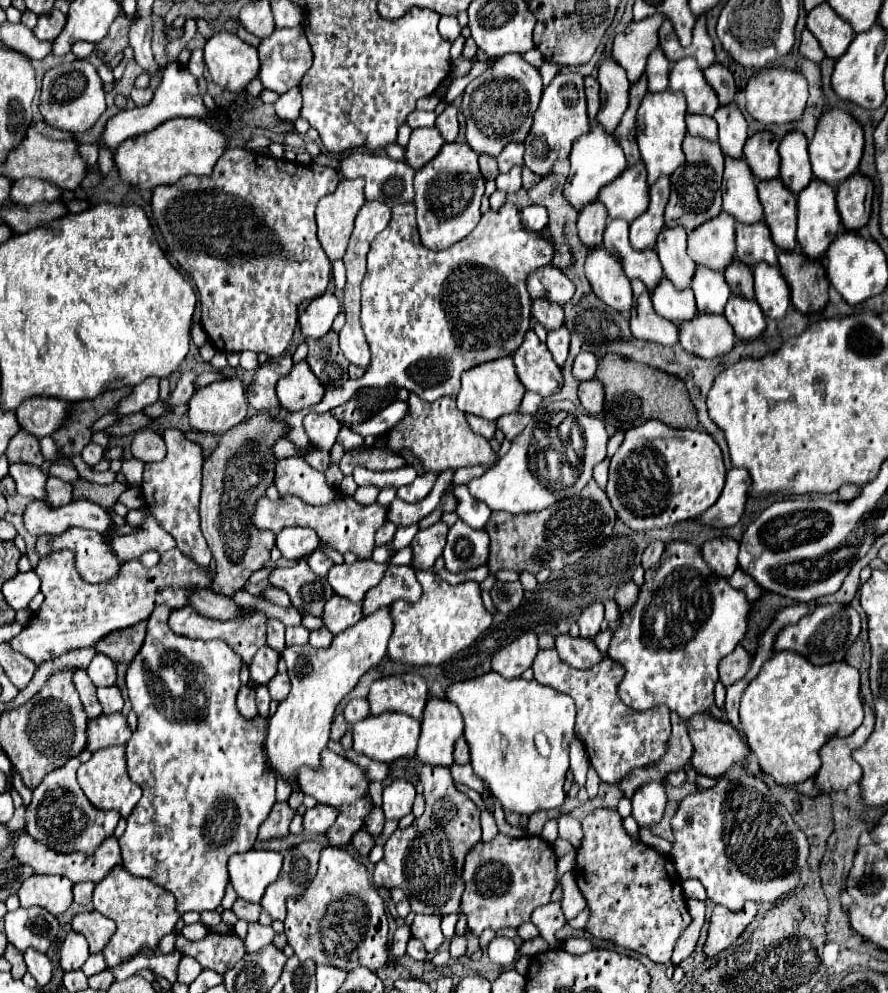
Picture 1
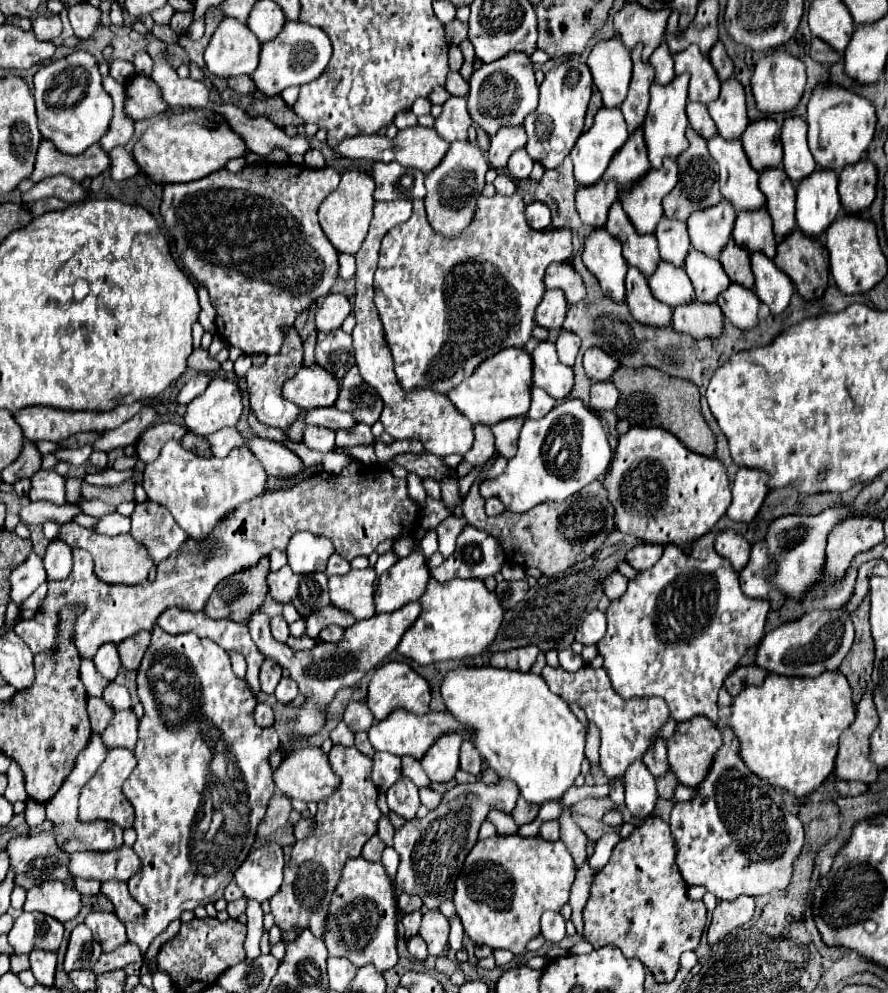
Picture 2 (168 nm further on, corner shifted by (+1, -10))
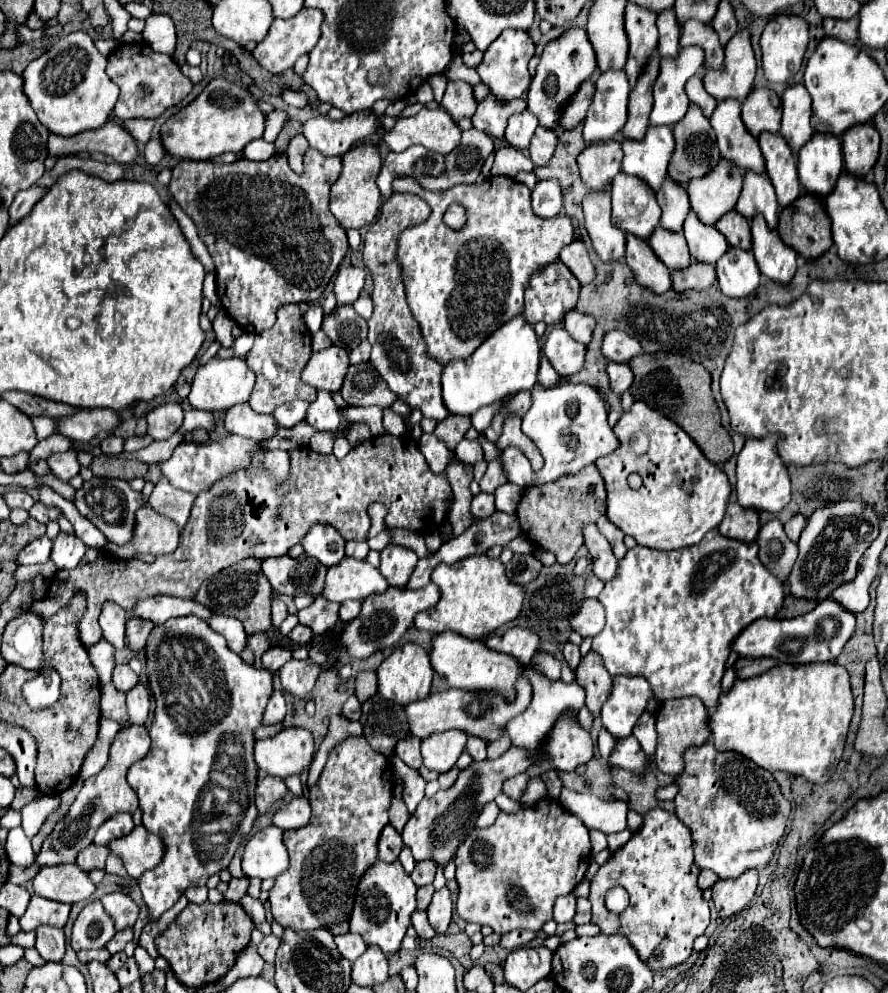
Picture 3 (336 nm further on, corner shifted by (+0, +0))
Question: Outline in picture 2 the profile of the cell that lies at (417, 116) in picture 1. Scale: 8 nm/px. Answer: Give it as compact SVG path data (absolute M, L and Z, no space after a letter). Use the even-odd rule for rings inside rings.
M403 111L403 113L399 113L397 117L395 117L395 121L393 121L399 129L407 129L407 127L415 127L417 125L417 117L411 113L411 111Z

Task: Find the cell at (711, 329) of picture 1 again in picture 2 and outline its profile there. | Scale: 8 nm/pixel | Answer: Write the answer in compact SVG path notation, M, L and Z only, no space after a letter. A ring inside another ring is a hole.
M693 299L689 305L679 305L677 309L673 309L673 329L679 335L689 335L691 339L717 339L723 333L723 327L725 327L725 317L717 303L707 305Z

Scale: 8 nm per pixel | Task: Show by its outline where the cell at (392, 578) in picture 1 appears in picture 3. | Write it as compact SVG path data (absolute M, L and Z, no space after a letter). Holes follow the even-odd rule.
M392 543L380 553L380 573L390 585L404 587L416 567L416 561L418 555L412 549Z

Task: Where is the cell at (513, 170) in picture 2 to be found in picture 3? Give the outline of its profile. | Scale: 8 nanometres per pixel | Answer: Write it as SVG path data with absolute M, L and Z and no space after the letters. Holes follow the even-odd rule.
M528 109L524 113L516 113L508 119L508 129L506 129L506 141L512 147L518 149L528 149L532 133L536 131L538 121L536 115L532 115Z

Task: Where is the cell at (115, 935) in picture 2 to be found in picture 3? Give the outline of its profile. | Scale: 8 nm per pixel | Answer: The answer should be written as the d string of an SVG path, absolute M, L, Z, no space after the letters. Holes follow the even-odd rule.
M116 891L116 893L104 895L100 901L102 901L104 909L110 913L118 931L126 929L126 927L132 927L136 923L140 907L138 907L136 901L132 901L130 895L126 895L122 891Z

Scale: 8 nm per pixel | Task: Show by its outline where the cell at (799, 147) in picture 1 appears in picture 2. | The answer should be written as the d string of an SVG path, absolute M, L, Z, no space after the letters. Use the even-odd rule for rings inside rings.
M791 117L785 121L781 131L783 143L783 169L787 177L797 185L803 177L809 177L817 171L813 155L807 145L807 123L799 117Z

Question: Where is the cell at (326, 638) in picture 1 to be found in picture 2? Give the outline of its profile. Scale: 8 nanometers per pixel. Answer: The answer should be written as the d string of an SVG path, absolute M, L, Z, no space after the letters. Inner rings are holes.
M329 625L329 627L325 627L325 629L319 633L319 639L321 639L323 643L337 643L341 637L343 637L343 629L337 627L337 625Z

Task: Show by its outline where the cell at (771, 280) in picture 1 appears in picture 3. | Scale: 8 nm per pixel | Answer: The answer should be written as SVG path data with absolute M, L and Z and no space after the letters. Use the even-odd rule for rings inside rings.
M756 215L750 221L752 227L752 253L756 263L768 279L776 283L788 283L796 273L796 257L798 253L784 245L776 229L768 229L764 217Z

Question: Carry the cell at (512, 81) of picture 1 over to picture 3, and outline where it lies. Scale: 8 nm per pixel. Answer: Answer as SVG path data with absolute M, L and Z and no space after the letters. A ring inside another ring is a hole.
M504 29L504 33L500 33L500 37L484 51L484 59L478 65L478 73L482 77L482 83L486 83L488 89L504 101L522 97L530 85L528 61L532 59L532 55L534 55L534 43L532 43L528 31Z

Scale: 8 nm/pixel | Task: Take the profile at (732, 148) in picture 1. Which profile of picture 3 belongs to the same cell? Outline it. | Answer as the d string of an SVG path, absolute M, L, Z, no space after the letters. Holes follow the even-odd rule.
M738 31L732 37L732 41L728 41L726 59L724 59L722 67L720 69L708 69L708 73L704 73L704 89L718 101L724 101L730 97L744 101L746 95L752 91L754 75L756 75L756 57L754 57L754 49L750 43L750 31Z

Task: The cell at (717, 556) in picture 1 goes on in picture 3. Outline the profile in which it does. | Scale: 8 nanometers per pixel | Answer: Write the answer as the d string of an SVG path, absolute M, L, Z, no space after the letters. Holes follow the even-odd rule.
M728 503L724 521L718 525L724 537L752 543L760 531L758 509L744 509L740 503Z

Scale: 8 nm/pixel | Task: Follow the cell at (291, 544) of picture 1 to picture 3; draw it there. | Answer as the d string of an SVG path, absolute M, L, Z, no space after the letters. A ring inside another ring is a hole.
M314 525L302 539L302 545L306 555L316 557L326 567L332 567L344 559L346 539L330 525Z

